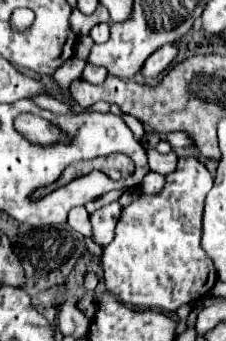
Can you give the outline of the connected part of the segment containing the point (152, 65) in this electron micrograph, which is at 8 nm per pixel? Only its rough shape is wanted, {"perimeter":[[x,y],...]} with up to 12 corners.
{"perimeter":[[174,43],[160,47],[140,69],[156,79],[170,67],[178,49]]}

